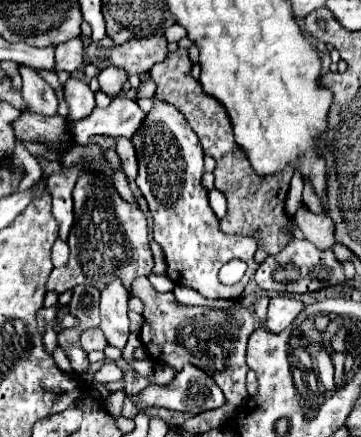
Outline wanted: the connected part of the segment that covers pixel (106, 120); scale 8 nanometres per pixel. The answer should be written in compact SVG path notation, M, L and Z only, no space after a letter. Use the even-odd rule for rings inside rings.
M125 96L111 98L107 108L95 108L91 116L83 120L67 120L71 124L71 136L75 136L75 144L85 144L91 136L123 136L131 138L139 124L143 122L145 112L137 106L135 100Z

